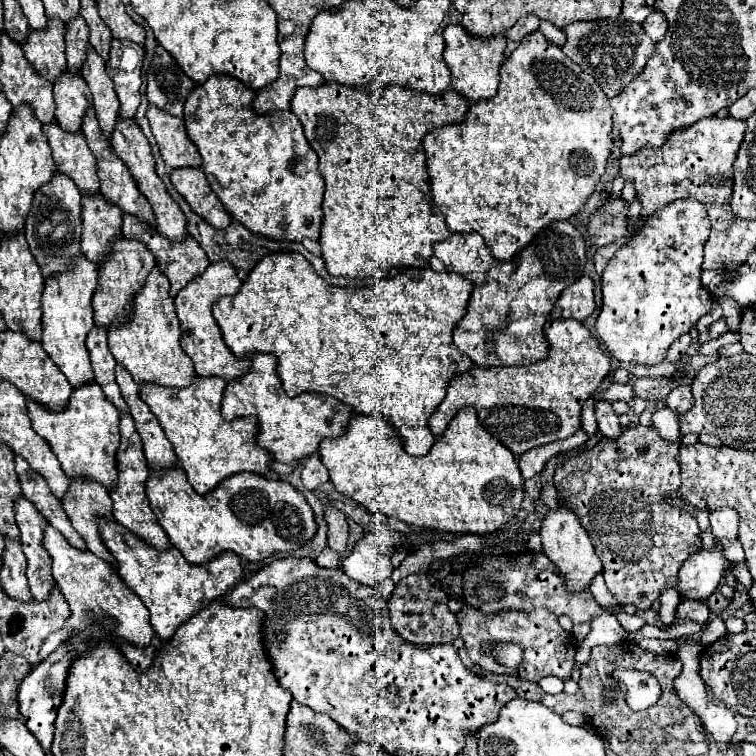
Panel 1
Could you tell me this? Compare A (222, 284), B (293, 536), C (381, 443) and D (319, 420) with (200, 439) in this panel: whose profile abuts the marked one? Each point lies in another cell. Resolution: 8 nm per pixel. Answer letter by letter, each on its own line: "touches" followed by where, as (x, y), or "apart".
A: touches (211, 375)
B: touches (218, 482)
C: apart
D: touches (244, 416)

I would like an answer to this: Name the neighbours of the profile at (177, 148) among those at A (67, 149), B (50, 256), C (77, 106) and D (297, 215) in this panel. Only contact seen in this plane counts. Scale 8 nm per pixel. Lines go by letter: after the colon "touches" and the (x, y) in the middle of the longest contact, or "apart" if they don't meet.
A: apart
B: apart
C: apart
D: touches (192, 141)

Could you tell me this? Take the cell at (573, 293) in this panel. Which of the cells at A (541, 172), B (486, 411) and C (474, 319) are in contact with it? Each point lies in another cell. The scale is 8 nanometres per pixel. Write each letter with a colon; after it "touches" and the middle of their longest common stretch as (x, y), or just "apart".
A: apart
B: touches (566, 318)
C: touches (564, 290)

